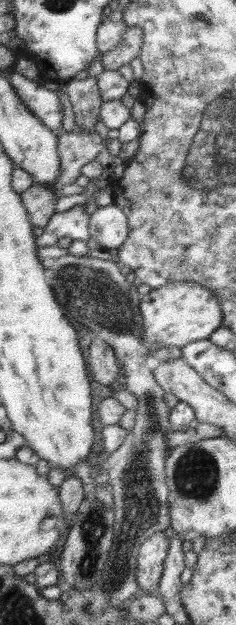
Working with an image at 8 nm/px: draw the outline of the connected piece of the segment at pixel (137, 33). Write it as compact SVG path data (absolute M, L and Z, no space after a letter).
M128 26L121 41L111 51L99 54L101 63L110 70L129 65L140 55L143 40L143 30L140 27Z

